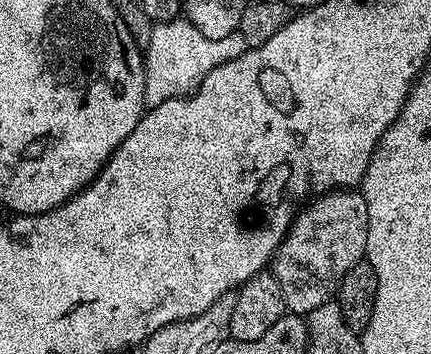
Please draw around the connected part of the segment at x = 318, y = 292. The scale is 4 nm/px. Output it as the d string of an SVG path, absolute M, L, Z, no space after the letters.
M334 189L318 194L312 201L306 202L294 214L293 223L289 226L285 240L277 244L277 251L271 257L271 273L279 281L286 312L305 317L319 305L330 302L334 298L337 284L345 276L347 269L365 259L366 245L367 201L360 190Z

